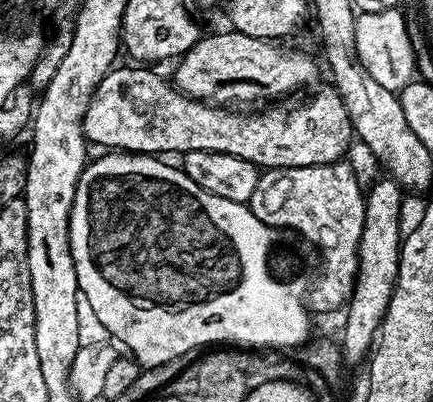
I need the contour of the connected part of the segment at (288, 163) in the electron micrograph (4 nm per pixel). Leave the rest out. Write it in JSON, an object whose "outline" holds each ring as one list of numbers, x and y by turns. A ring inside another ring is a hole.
{"outline":[[120,67,112,68,110,73,107,73,105,79,98,84,97,91,94,92,93,99,90,100,89,108,85,113,83,120,83,133,90,144,101,145,103,149,111,151,122,151,124,153,145,153,148,155,167,155,163,153,176,153,182,155,189,151,213,151,214,153,224,153,225,155,237,155,241,159,245,159,249,163,258,165,260,170,266,171,268,169,288,169,289,167,313,167,314,165,324,165,325,163,333,163,340,160,348,152,353,142,353,130,351,128,351,121,347,118,345,111,345,103,341,99,341,95,334,87,327,87,327,89,316,88,311,98,308,99,304,105,299,105,296,109,287,110,283,103,275,103,267,109,264,113,255,113,259,111,251,111,246,117,246,112,236,111,231,107,220,107,218,105,208,105,206,101,197,101,193,97,188,97,186,93,179,92,170,80,167,81,159,73,154,73,154,68,151,67,135,67,139,69,119,69]]}

